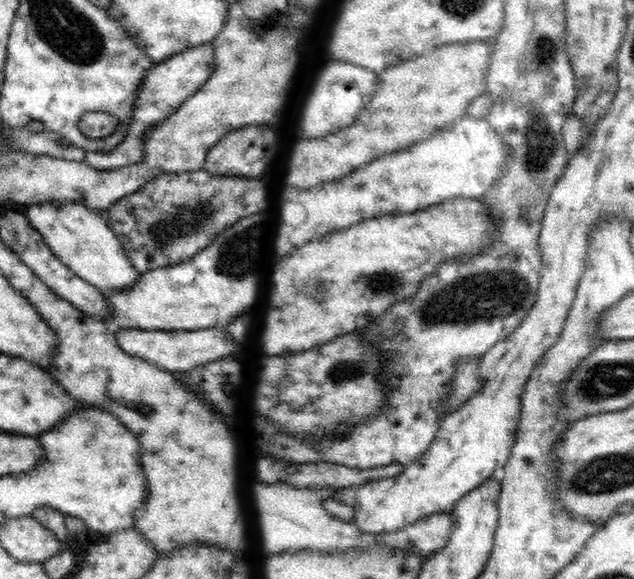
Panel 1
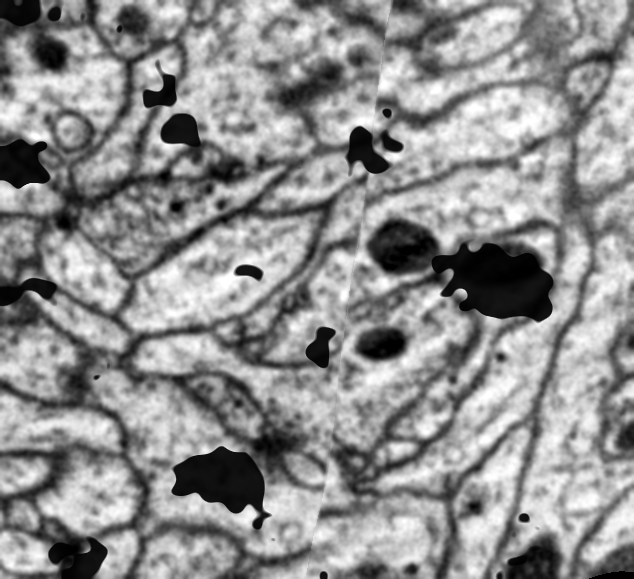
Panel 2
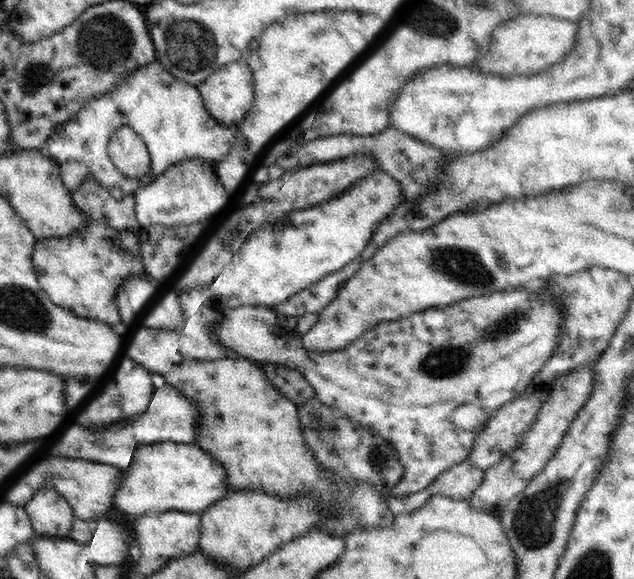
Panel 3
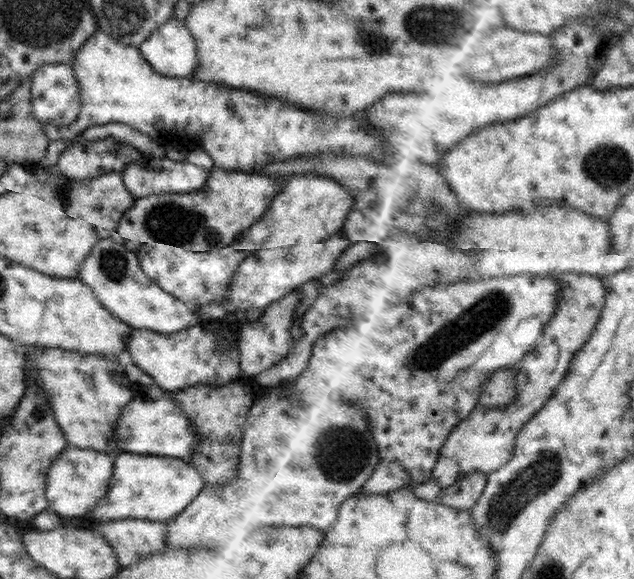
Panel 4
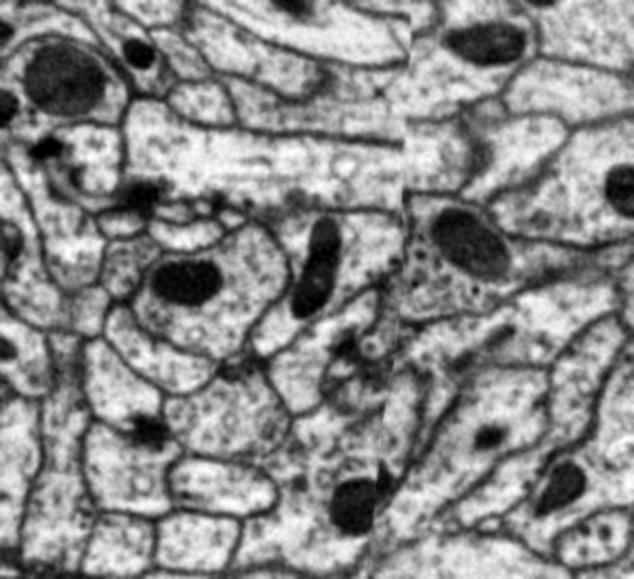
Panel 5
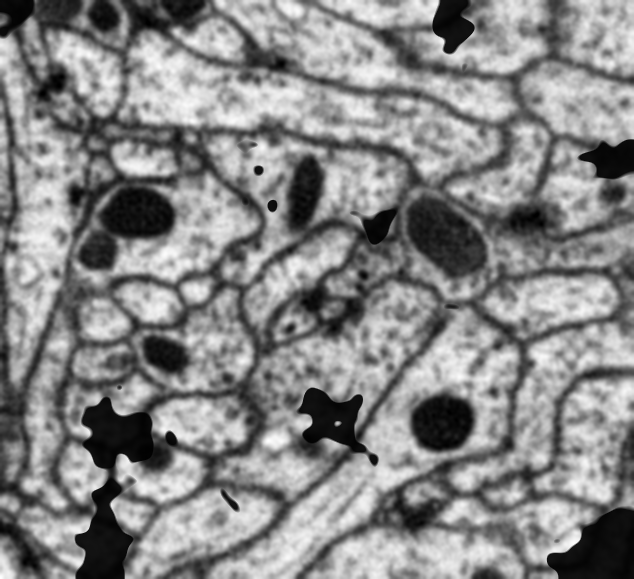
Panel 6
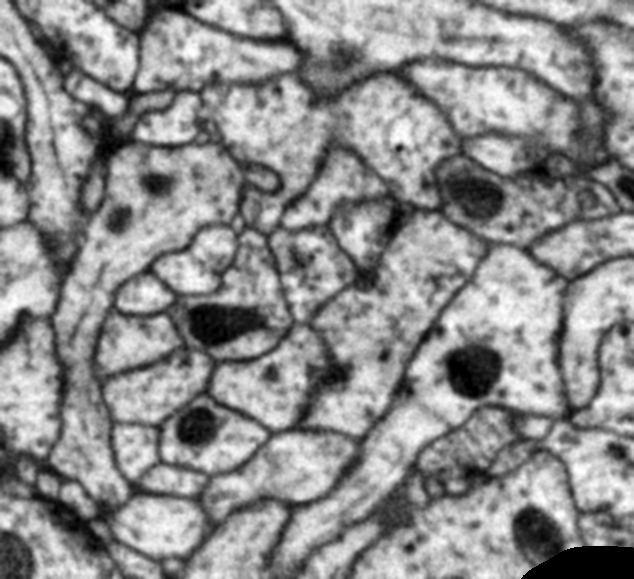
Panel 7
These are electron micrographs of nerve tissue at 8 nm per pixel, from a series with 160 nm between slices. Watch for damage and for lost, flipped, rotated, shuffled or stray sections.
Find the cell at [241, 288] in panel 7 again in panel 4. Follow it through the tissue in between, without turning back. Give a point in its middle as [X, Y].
[175, 362]

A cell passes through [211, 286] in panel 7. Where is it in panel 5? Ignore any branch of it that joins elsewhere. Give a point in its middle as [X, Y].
[174, 372]

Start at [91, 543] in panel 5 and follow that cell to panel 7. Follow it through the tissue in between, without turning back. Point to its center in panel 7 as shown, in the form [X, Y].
[136, 449]

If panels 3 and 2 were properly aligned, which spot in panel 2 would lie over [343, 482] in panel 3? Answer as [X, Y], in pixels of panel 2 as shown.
[287, 493]

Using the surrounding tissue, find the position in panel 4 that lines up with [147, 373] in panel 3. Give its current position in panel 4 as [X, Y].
[124, 363]

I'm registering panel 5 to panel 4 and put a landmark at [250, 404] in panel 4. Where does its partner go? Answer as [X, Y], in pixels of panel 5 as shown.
[271, 454]

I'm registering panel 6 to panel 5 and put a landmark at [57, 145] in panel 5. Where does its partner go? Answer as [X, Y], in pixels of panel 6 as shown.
[48, 62]

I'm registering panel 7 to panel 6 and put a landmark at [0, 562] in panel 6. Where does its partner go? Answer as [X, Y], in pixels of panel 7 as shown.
[45, 542]

